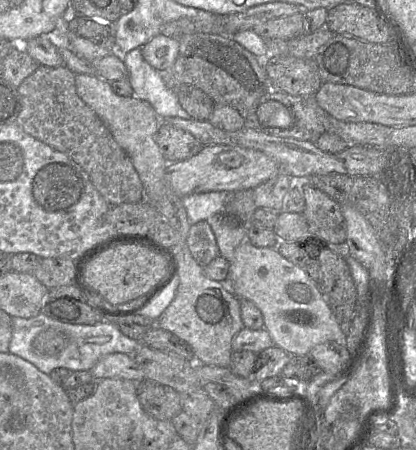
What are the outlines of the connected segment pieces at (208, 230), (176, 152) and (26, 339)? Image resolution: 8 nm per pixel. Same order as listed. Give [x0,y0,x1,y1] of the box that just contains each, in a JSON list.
[[186,220,220,267],[155,121,203,162],[9,311,142,374]]

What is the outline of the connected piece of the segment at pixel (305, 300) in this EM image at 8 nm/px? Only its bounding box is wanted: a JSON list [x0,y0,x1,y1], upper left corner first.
[228,240,345,355]

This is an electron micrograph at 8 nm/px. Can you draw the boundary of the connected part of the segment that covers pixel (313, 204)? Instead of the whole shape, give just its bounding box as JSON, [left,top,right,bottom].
[297,182,346,244]

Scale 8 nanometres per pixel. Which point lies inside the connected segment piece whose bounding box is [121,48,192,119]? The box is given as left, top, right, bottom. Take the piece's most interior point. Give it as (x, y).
(148, 85)

